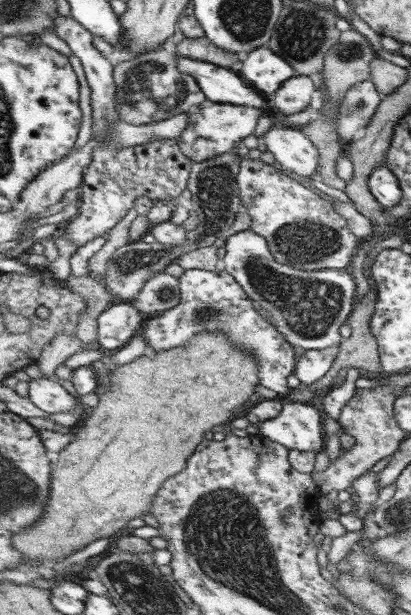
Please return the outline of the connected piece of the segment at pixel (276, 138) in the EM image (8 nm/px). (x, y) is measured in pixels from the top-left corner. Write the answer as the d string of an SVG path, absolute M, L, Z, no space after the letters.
M278 122L273 123L271 128L264 134L262 146L274 155L276 162L279 162L284 170L288 169L305 178L312 176L315 180L320 179L318 174L320 157L318 148L315 146L315 143L310 138L307 138L307 135L299 129L288 127Z

